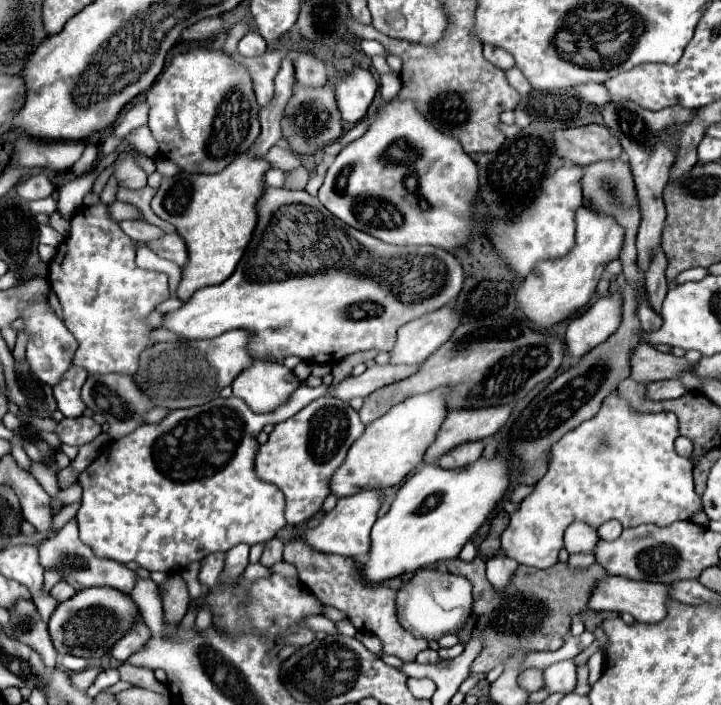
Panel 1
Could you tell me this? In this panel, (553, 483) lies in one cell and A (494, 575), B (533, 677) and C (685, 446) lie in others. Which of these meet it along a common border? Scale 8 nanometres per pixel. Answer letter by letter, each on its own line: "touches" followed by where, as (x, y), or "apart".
A: touches (510, 557)
B: apart
C: touches (677, 452)

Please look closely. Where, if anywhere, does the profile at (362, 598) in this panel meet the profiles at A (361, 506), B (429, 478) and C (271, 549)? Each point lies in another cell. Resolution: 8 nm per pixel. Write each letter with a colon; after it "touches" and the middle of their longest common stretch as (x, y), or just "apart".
A: touches (323, 552)
B: touches (364, 579)
C: touches (282, 553)

